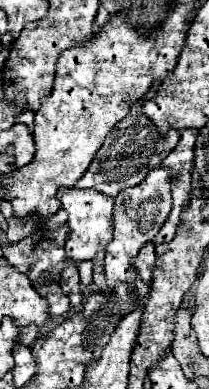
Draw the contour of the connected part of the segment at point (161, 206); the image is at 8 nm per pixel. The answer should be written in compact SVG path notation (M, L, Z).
M155 167L151 173L147 173L147 177L139 185L131 187L131 189L123 189L123 193L119 193L115 197L115 209L113 209L115 231L113 231L111 243L105 249L105 277L111 285L115 281L127 281L129 285L133 285L135 275L129 271L131 259L139 253L143 243L155 239L155 235L159 233L159 229L163 227L163 223L167 221L167 217L171 213L173 197L171 197L169 179L171 179L169 169Z

